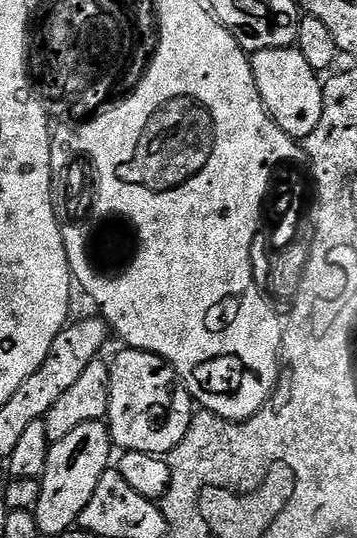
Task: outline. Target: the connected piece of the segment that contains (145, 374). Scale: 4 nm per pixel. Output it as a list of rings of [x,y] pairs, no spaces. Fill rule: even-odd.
[[[148,351],[123,352],[110,360],[111,396],[105,420],[112,444],[123,451],[136,451],[166,457],[181,437],[189,433],[193,400],[175,370],[161,357]]]

